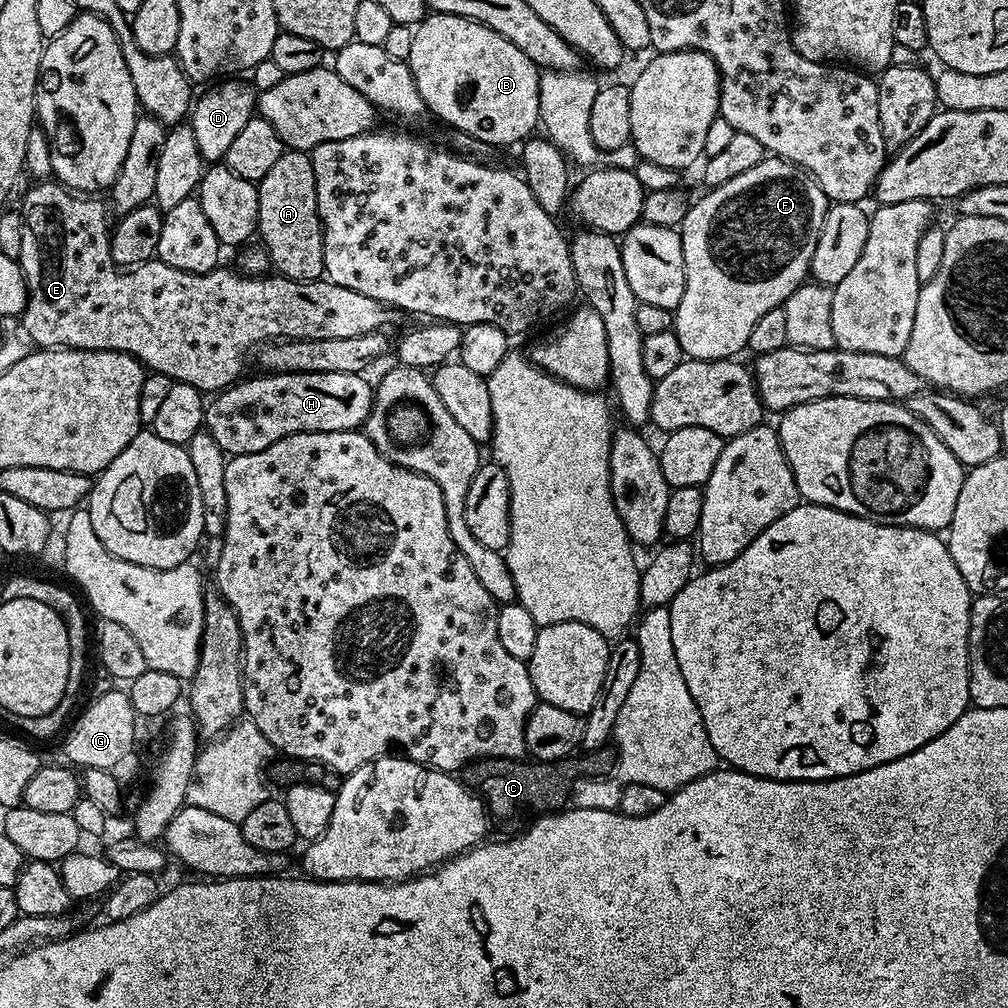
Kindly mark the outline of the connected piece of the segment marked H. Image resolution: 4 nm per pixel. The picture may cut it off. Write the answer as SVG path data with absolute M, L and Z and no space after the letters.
M278 372L260 374L253 380L241 379L213 395L207 401L204 413L204 428L213 436L229 457L250 454L274 446L290 434L303 432L351 432L359 429L368 421L372 409L373 385L364 381L361 373L354 374L318 374L317 372Z

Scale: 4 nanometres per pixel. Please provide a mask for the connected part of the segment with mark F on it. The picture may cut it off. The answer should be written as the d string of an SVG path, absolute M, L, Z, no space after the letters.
M769 155L758 166L753 166L751 170L745 170L743 174L738 174L738 178L730 178L730 182L722 182L722 186L708 188L705 196L700 201L693 203L688 209L683 224L678 231L682 242L682 254L684 255L684 269L686 270L686 286L682 294L682 302L674 309L674 331L678 342L682 342L682 350L685 357L693 360L727 360L739 357L748 346L750 330L754 330L758 318L766 314L766 310L774 310L781 307L798 290L800 284L809 279L814 258L814 246L818 246L818 234L822 230L822 222L826 218L830 201L826 194L816 184L816 181L796 164L788 160L780 160L777 156Z

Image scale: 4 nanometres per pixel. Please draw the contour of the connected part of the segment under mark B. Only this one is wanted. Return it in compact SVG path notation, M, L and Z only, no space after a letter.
M432 12L431 14L425 15L424 19L421 20L419 24L415 25L415 29L414 43L410 50L410 58L406 63L408 69L414 74L414 82L418 86L418 94L422 94L422 102L429 113L432 111L438 119L445 120L450 126L449 129L470 134L474 138L486 142L489 146L516 143L516 145L519 145L535 133L532 131L538 128L540 124L541 69L537 68L536 64L530 58L526 58L526 54L522 54L522 50L518 50L518 46L514 46L514 42L502 38L502 34L498 34L494 30L490 30L478 22L468 20L467 18L458 18L454 14L438 14L437 12Z

